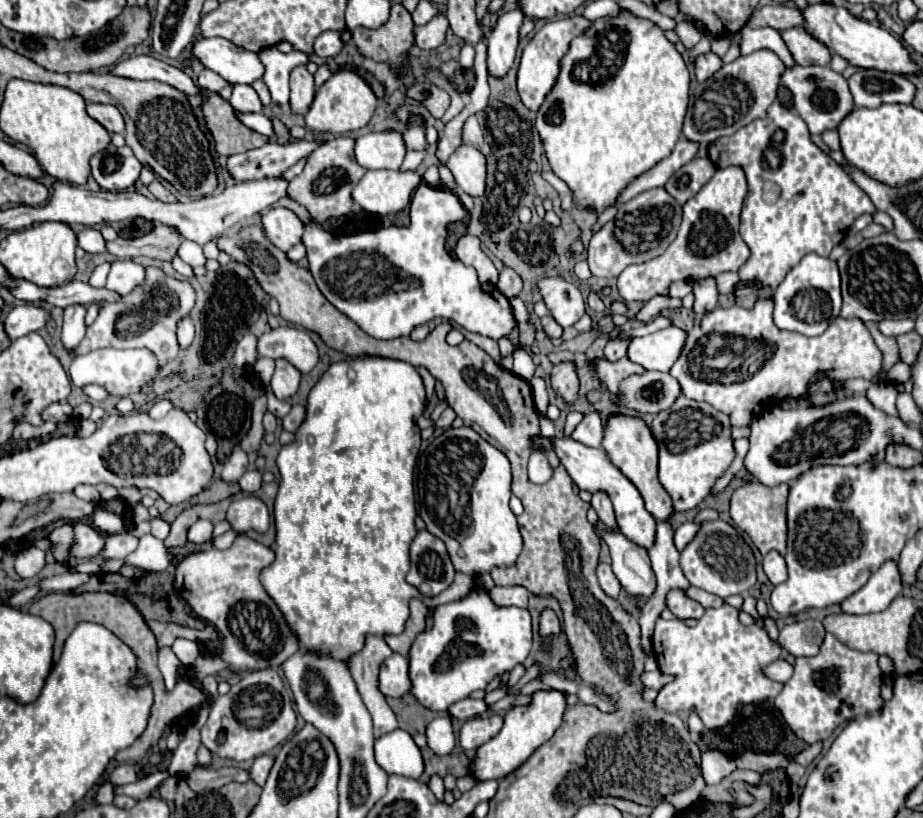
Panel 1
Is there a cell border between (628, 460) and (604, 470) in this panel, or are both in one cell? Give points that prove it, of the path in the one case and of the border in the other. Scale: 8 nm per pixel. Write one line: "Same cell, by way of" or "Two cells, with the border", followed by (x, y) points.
Two cells, with the border (601, 448), (606, 451), (610, 461), (636, 486), (640, 495), (644, 498), (646, 509), (654, 516), (654, 519), (657, 519), (657, 522)

